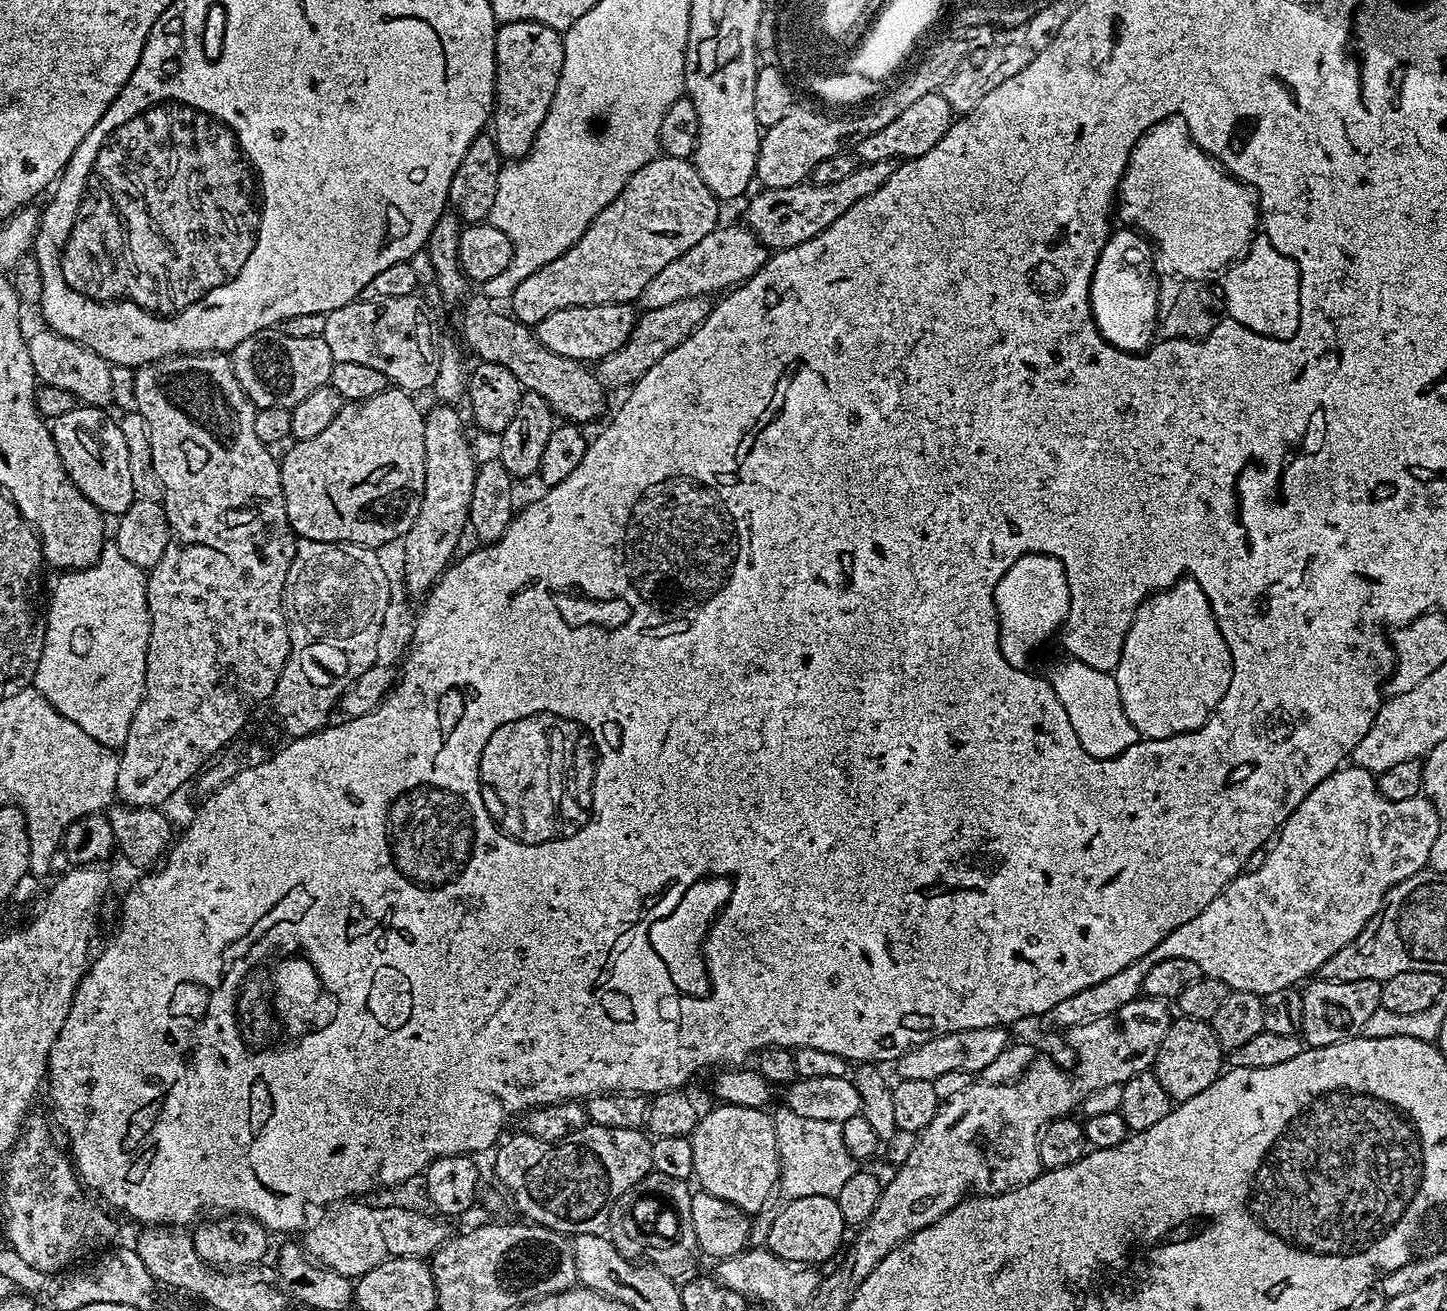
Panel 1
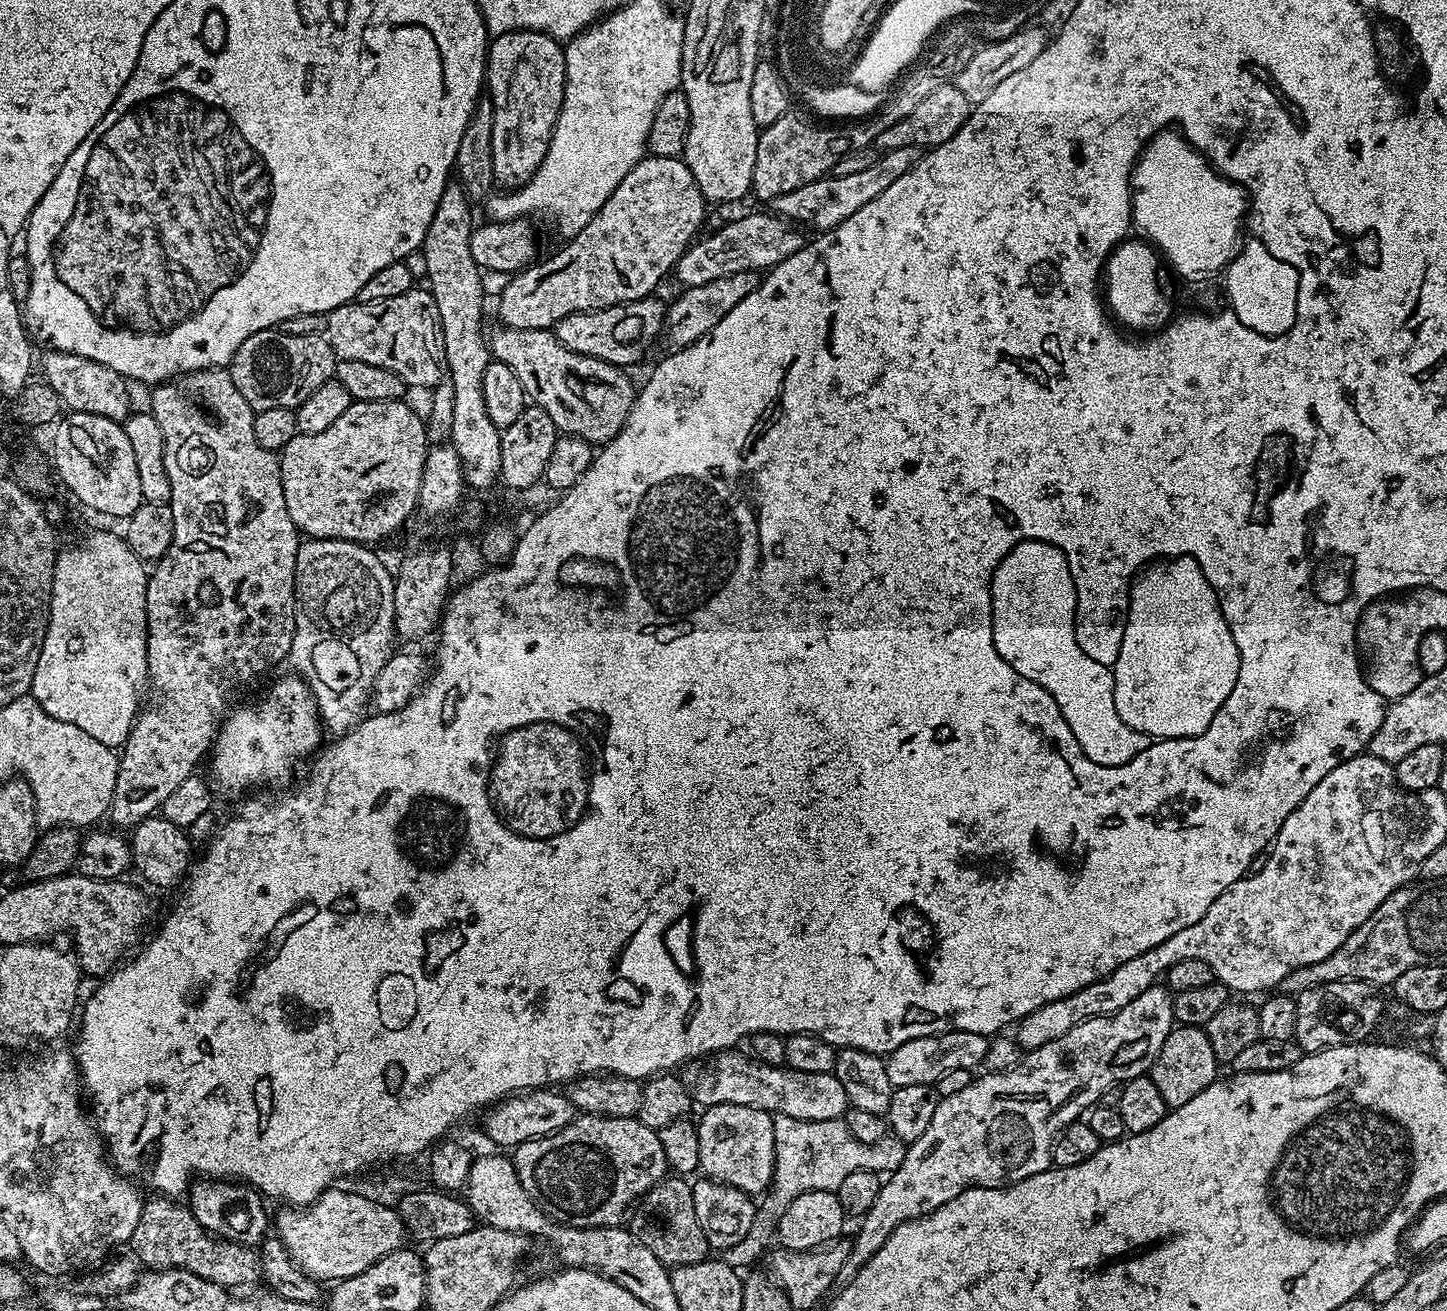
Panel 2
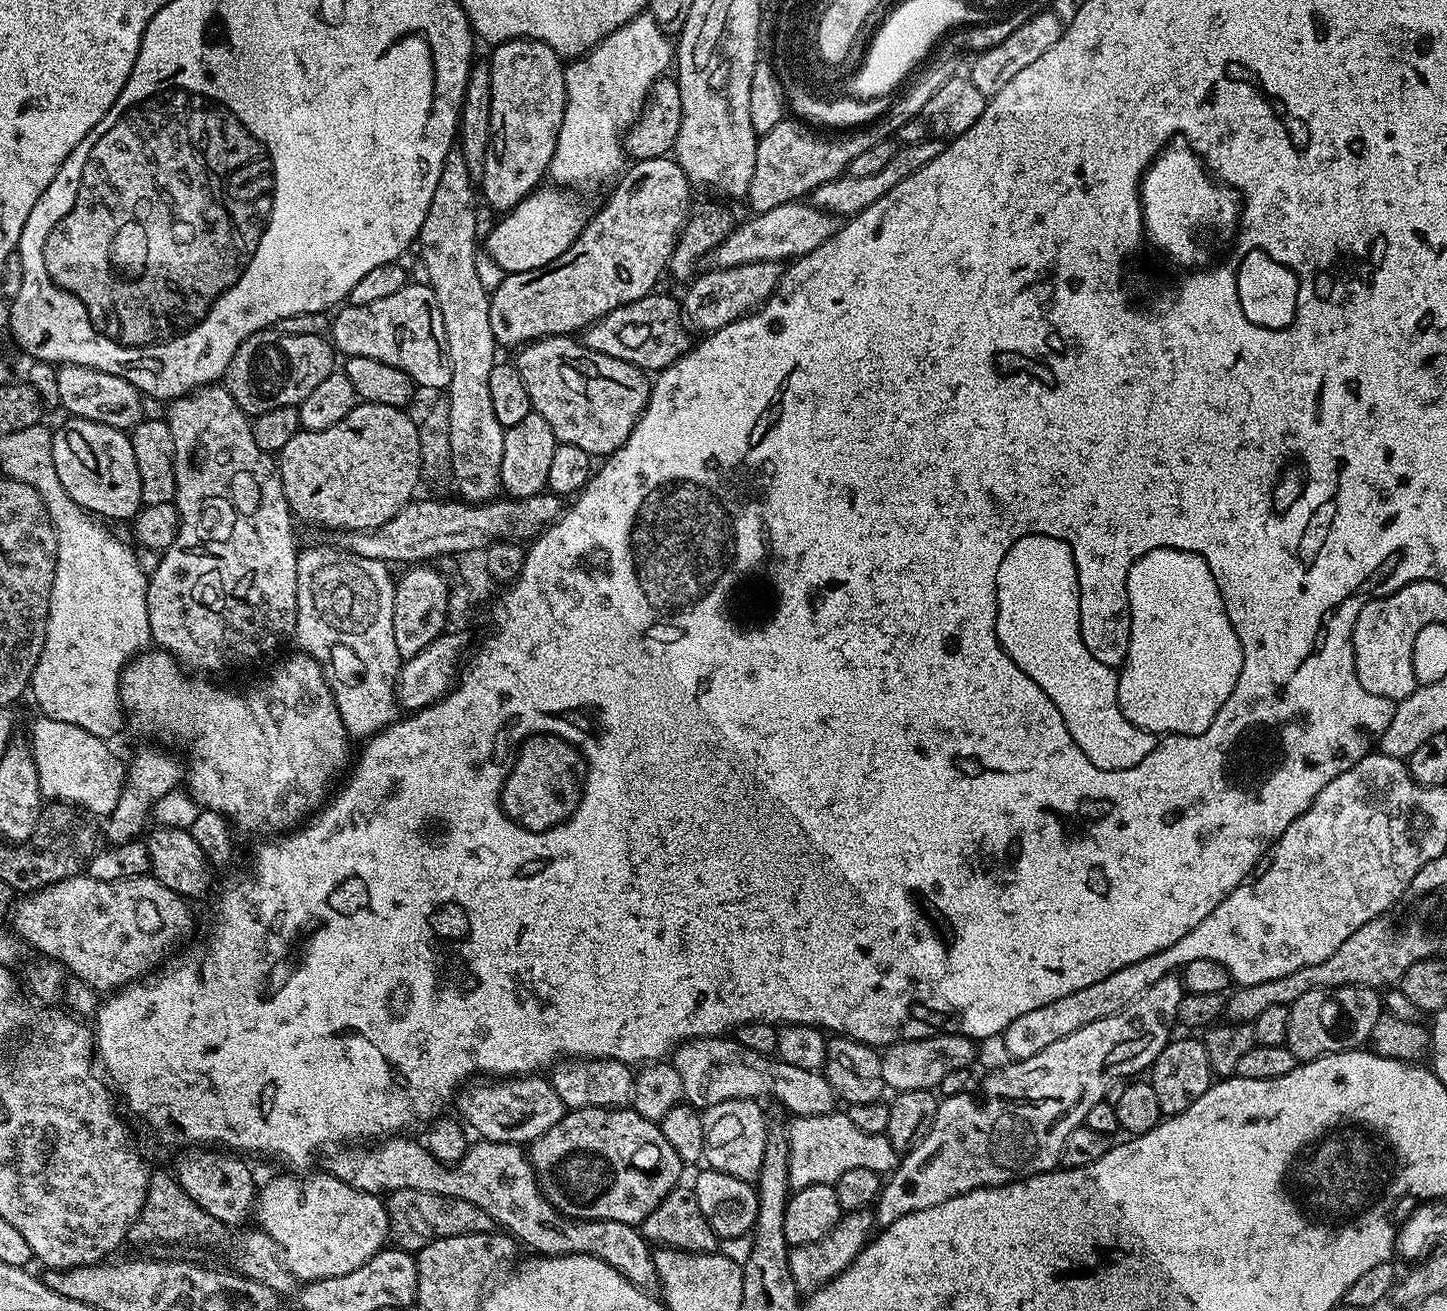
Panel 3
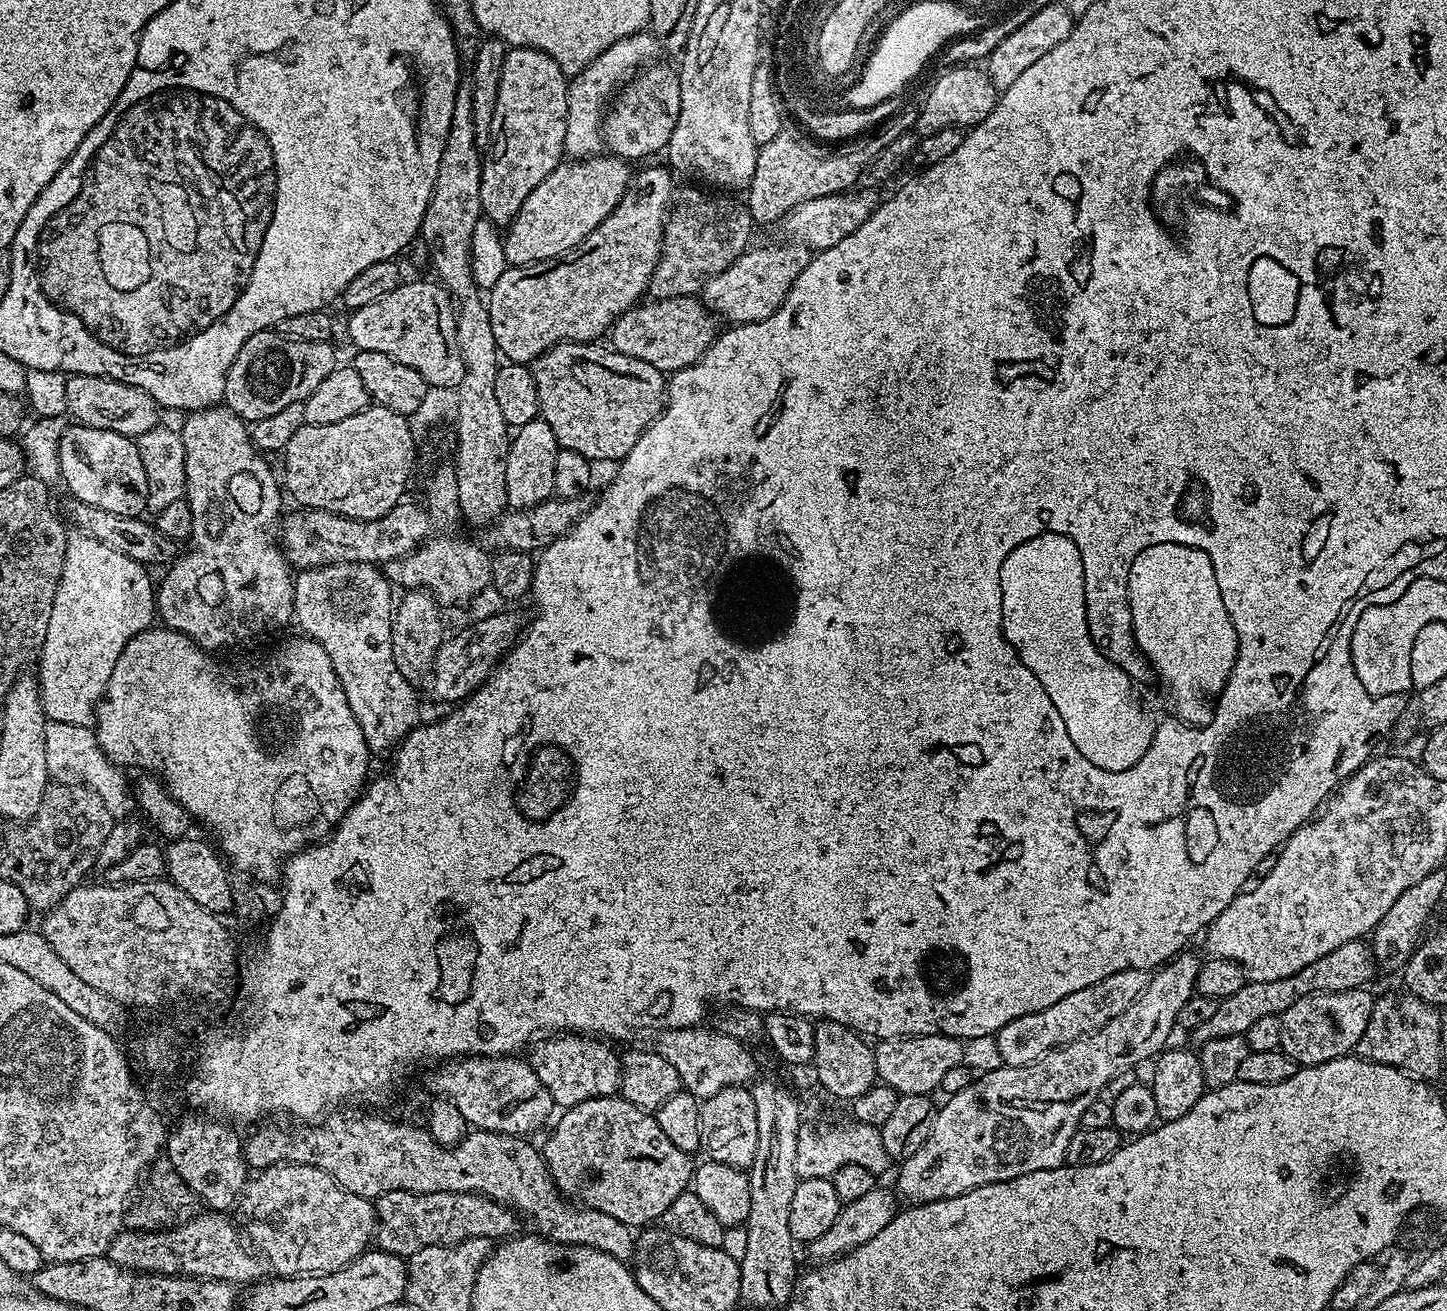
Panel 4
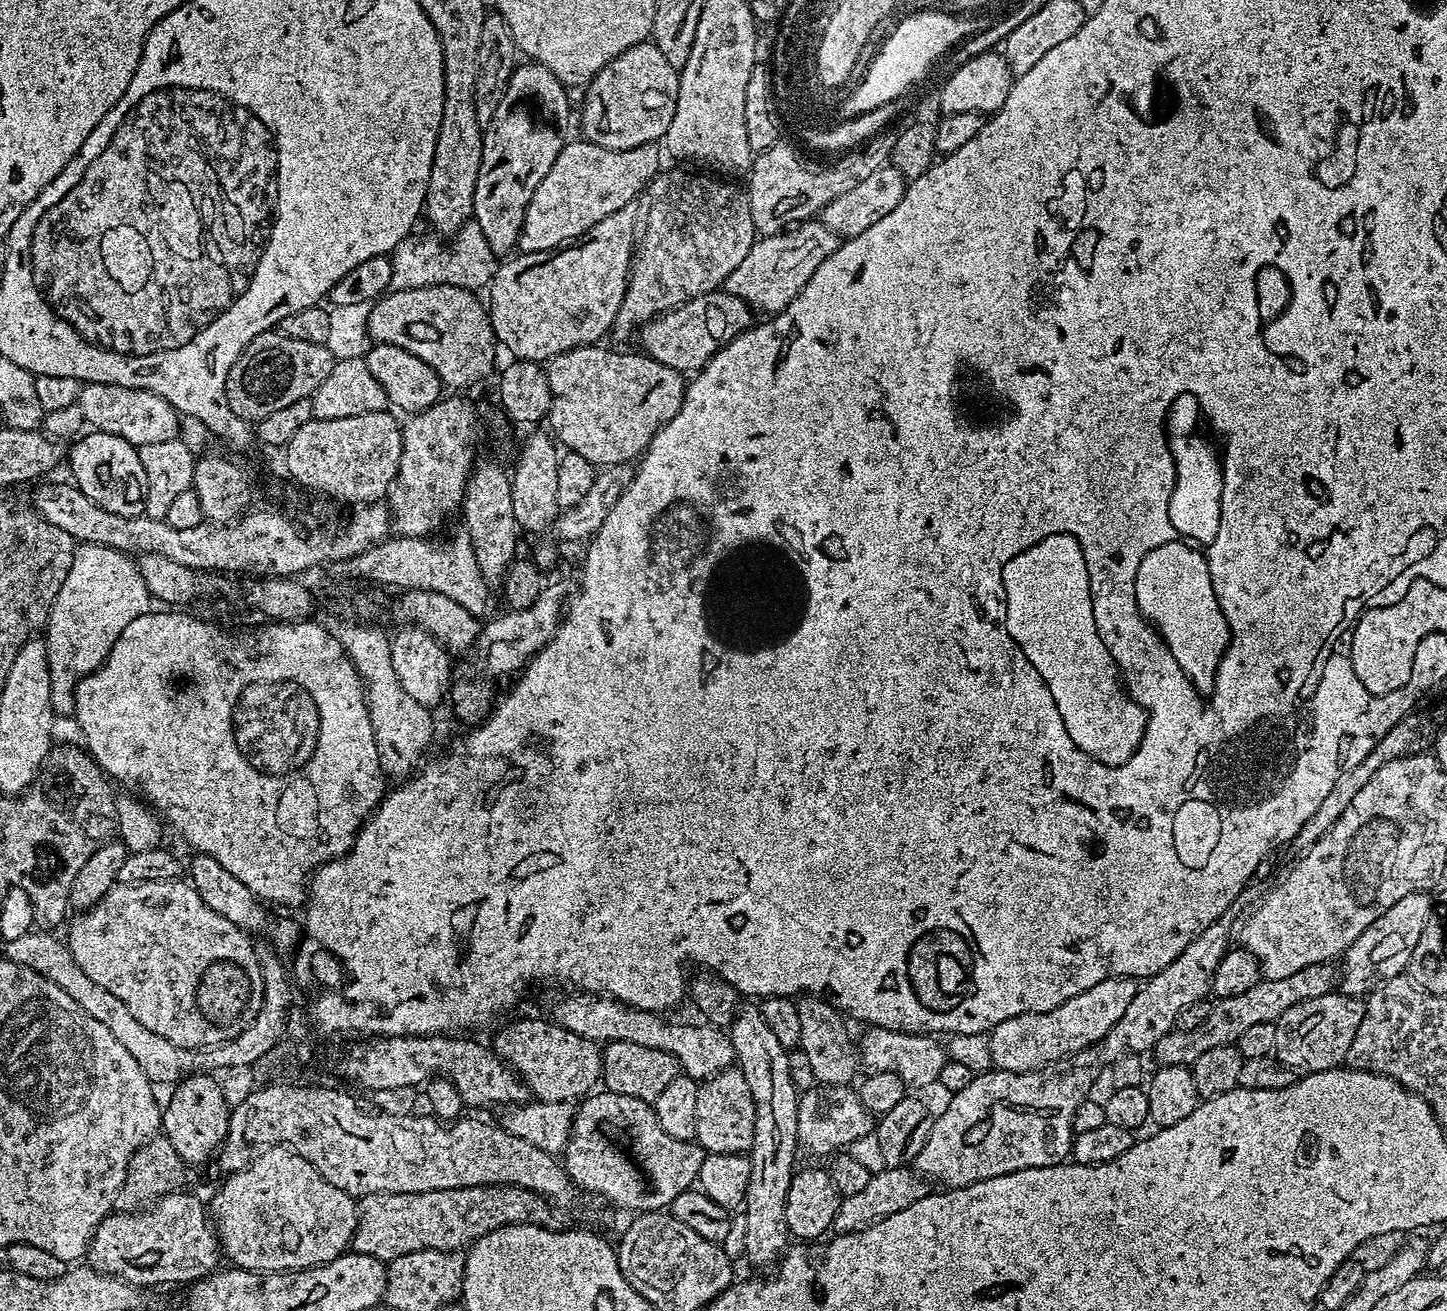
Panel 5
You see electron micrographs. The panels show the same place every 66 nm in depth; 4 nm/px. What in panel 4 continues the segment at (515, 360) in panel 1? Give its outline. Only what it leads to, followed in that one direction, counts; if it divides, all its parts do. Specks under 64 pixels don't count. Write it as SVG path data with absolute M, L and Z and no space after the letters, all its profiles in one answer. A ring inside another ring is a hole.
M603 343L556 344L530 367L538 386L540 416L554 430L560 448L574 450L587 460L623 460L638 438L664 410L666 376L642 358L630 358Z

